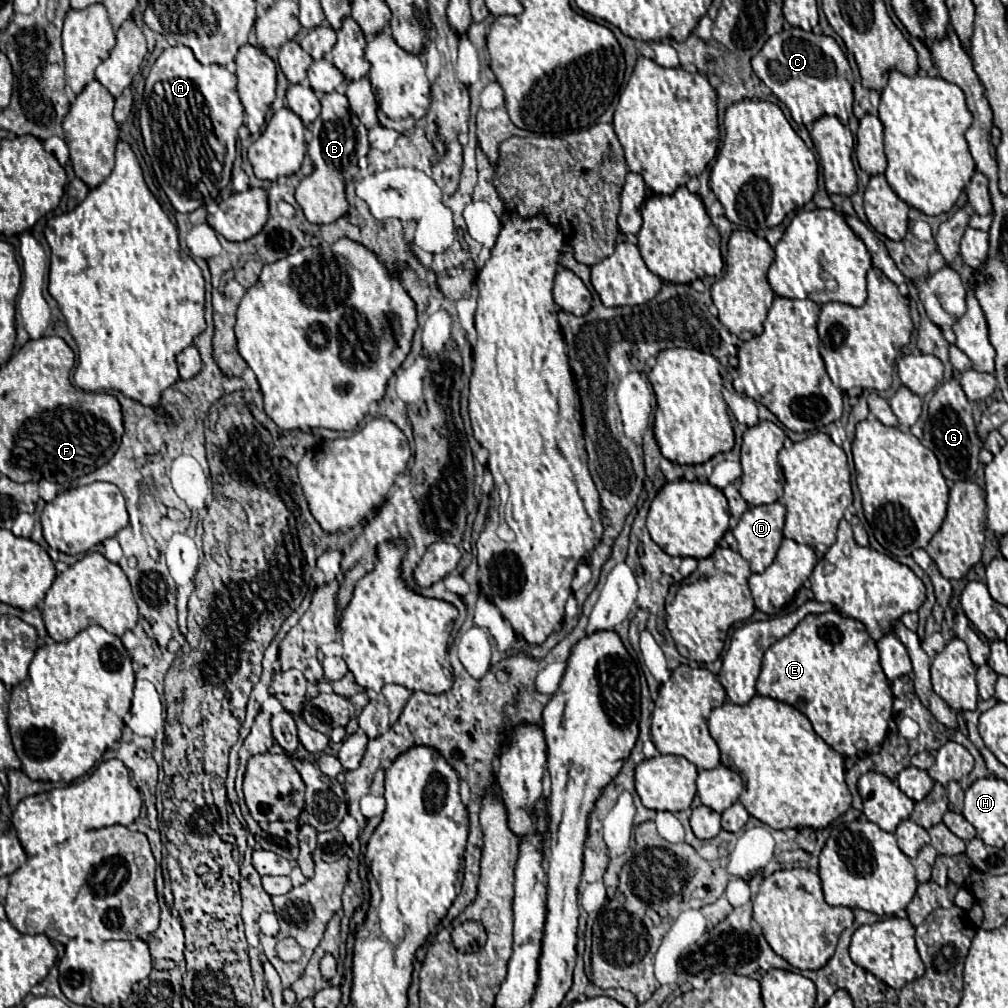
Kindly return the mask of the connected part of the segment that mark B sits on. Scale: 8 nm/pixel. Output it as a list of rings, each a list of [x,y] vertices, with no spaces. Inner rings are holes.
[[[337,91],[325,93],[321,97],[321,105],[323,105],[321,115],[317,117],[317,121],[313,121],[309,125],[313,139],[307,147],[307,155],[313,163],[313,173],[307,175],[295,191],[295,199],[297,199],[299,207],[303,209],[307,221],[317,223],[317,225],[333,223],[353,209],[345,195],[345,187],[351,181],[349,167],[357,161],[359,149],[367,151],[367,147],[369,147],[367,129],[365,129],[365,125],[361,125],[357,115],[351,113],[349,101],[345,95],[341,95]]]

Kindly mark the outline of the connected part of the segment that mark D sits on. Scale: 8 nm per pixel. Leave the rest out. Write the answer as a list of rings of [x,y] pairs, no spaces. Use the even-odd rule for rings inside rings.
[[[779,501],[749,507],[741,515],[733,535],[739,543],[741,557],[749,563],[753,573],[761,573],[773,563],[783,539],[783,521],[785,507]]]

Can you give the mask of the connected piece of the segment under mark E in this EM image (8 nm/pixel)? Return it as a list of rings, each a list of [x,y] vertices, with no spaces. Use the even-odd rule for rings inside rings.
[[[839,611],[821,615],[807,615],[789,635],[775,641],[763,657],[763,669],[757,679],[757,693],[779,701],[785,701],[809,717],[815,733],[827,741],[843,757],[859,753],[857,743],[865,741],[865,751],[879,747],[889,731],[889,719],[893,717],[893,693],[887,685],[887,677],[879,665],[879,651],[869,637],[865,625],[853,617],[845,617]]]

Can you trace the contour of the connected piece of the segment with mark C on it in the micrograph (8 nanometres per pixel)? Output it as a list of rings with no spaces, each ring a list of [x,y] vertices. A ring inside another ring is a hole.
[[[791,27],[769,37],[763,49],[751,59],[755,75],[787,105],[791,117],[811,129],[813,121],[823,115],[835,115],[843,123],[851,115],[853,103],[853,71],[837,41],[827,35],[807,33]]]

